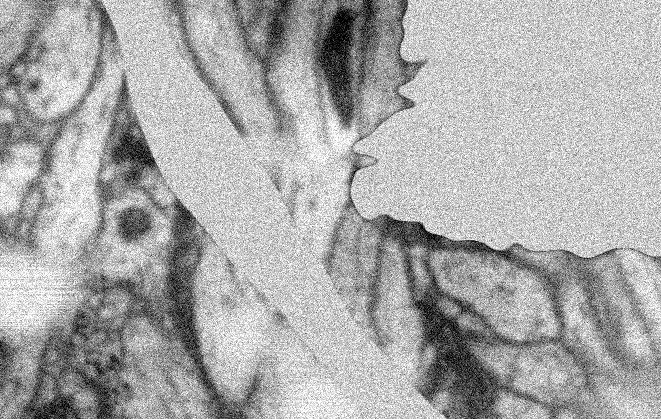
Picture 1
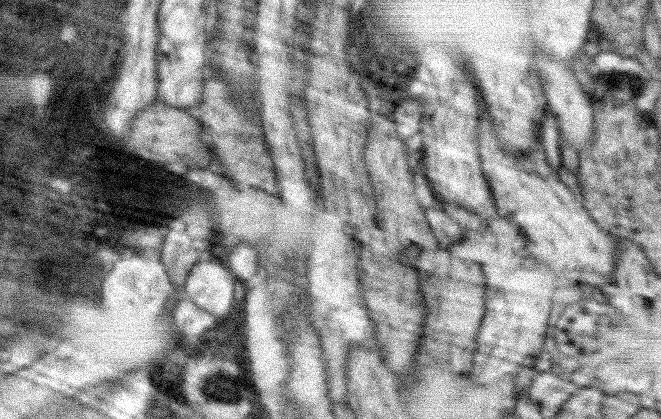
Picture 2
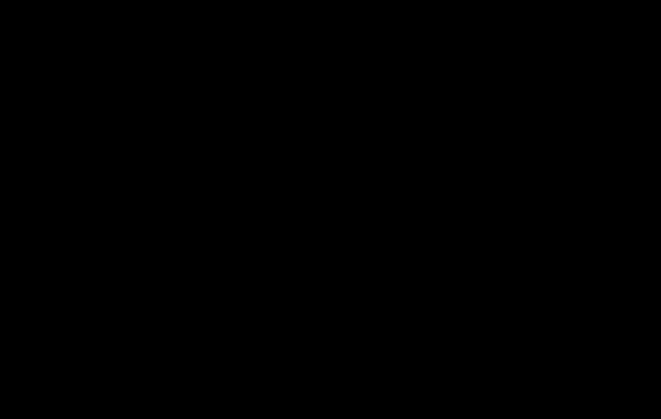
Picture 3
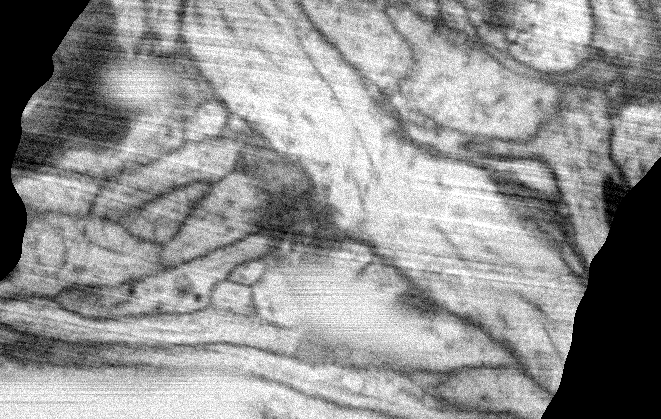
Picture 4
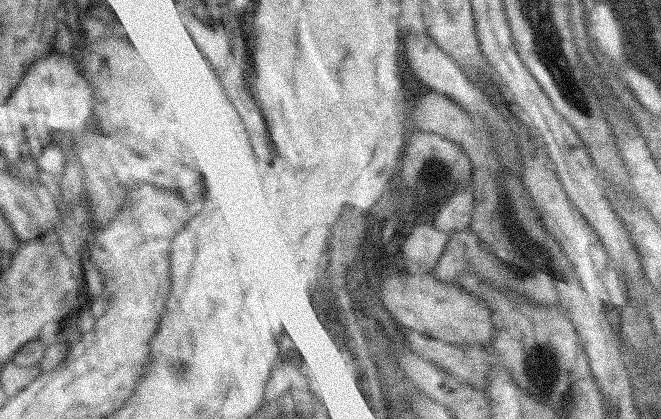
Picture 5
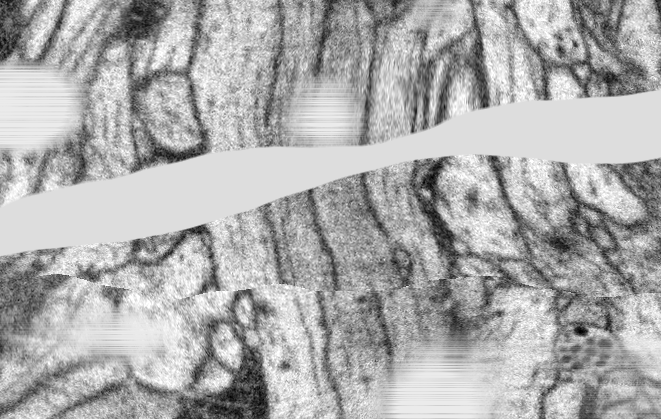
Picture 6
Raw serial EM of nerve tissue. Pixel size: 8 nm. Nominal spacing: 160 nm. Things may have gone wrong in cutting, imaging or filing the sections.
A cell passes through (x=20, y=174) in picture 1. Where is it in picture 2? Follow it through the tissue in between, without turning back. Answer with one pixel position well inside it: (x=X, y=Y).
(x=568, y=99)

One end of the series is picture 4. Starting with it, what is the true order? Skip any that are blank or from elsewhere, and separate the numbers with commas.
4, 5, 1, 6, 2

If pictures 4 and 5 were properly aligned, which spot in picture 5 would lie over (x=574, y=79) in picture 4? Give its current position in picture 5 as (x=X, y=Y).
(x=70, y=77)

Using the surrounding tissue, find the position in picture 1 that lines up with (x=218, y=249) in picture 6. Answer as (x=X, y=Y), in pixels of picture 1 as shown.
(x=409, y=243)

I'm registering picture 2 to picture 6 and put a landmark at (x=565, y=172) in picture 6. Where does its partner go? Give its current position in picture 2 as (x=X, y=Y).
(x=557, y=135)

